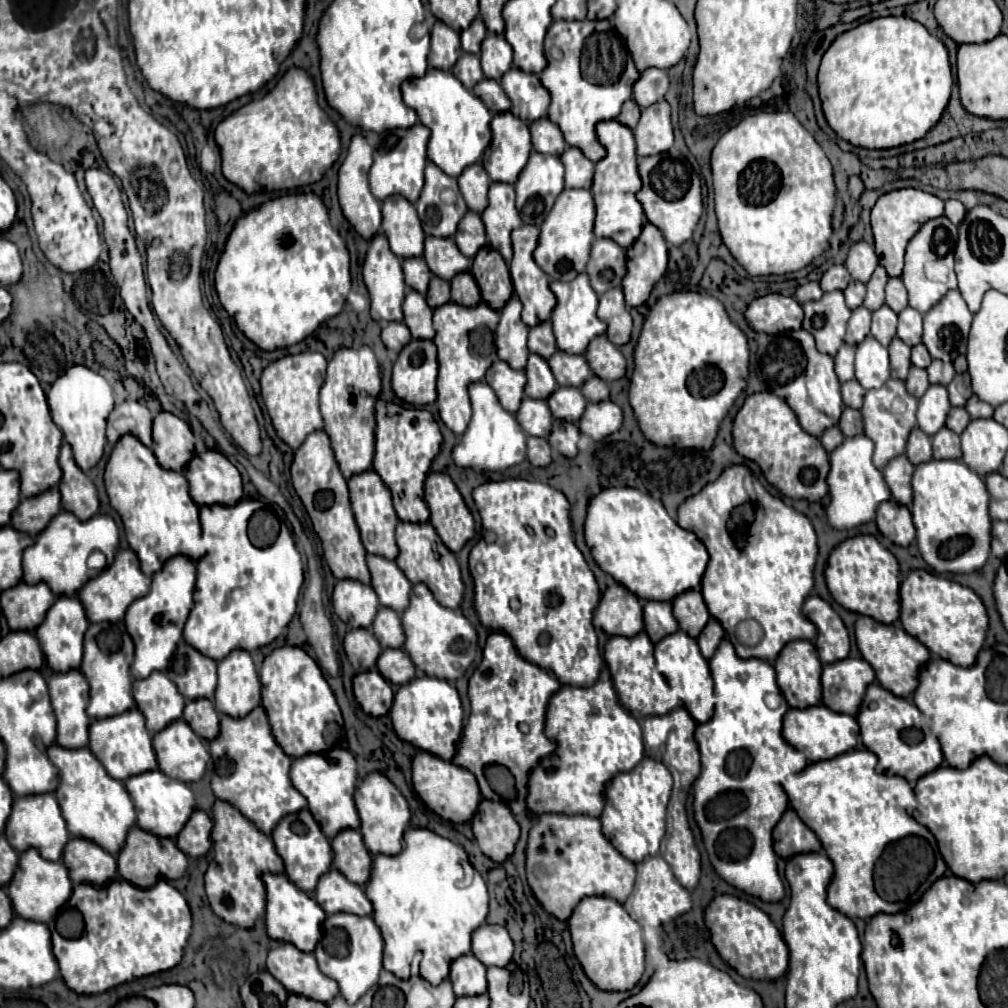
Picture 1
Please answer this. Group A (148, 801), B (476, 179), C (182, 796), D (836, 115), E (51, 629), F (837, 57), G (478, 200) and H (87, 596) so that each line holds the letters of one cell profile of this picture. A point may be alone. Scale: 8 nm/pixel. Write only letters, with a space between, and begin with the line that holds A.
A C
B G
D F
E
H

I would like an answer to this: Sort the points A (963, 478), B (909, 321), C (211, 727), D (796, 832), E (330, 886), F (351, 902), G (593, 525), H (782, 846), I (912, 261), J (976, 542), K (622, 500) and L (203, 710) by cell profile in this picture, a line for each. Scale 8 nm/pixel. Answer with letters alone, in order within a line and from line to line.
A J
B
C L
D H
E F
G K
I

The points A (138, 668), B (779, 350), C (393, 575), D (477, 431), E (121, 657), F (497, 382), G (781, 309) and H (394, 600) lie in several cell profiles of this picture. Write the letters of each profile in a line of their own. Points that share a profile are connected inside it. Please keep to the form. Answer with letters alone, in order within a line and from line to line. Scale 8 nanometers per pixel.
A
B
C H
D
E
F
G

